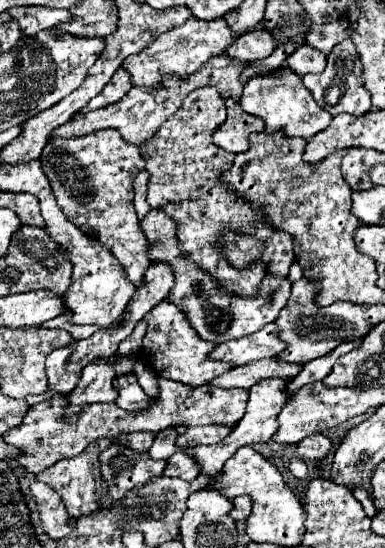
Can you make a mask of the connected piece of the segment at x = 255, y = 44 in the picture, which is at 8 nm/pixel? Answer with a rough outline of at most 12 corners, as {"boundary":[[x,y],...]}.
{"boundary":[[263,27],[237,37],[225,55],[241,61],[269,57],[277,43]]}

